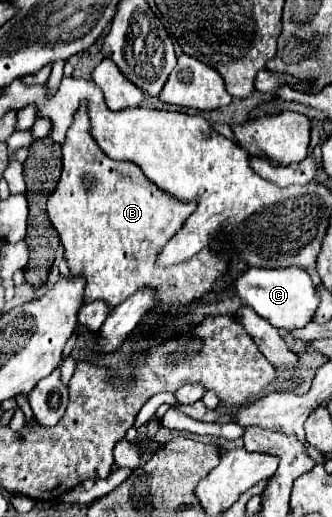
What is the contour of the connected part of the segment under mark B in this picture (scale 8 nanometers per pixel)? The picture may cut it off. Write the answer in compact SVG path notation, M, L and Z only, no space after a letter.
M82 103L74 115L74 121L66 133L66 141L62 143L62 177L58 181L58 187L48 199L48 217L54 225L54 229L60 235L60 241L64 245L64 255L68 259L68 267L74 275L86 277L86 293L84 303L102 299L110 307L120 305L126 297L130 297L134 291L138 291L144 285L152 285L160 289L160 305L158 309L168 311L172 305L184 305L194 299L200 299L204 293L212 289L212 283L226 271L226 263L230 259L230 253L212 253L210 249L200 251L190 261L182 265L174 265L168 269L160 269L154 265L156 253L164 247L164 243L180 229L184 219L194 211L194 203L182 203L172 199L168 193L162 193L156 185L152 185L142 169L130 161L114 161L92 139L90 133L90 119L88 119L88 107Z

